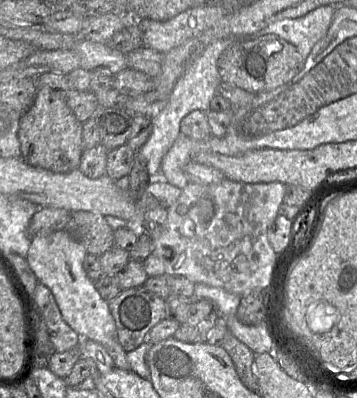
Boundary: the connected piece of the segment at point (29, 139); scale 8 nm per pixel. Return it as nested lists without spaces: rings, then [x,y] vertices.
[[[48,88],[37,89],[36,99],[31,108],[22,115],[18,137],[21,158],[29,165],[54,173],[68,173],[79,167],[82,144],[82,123],[67,106],[64,97]]]

